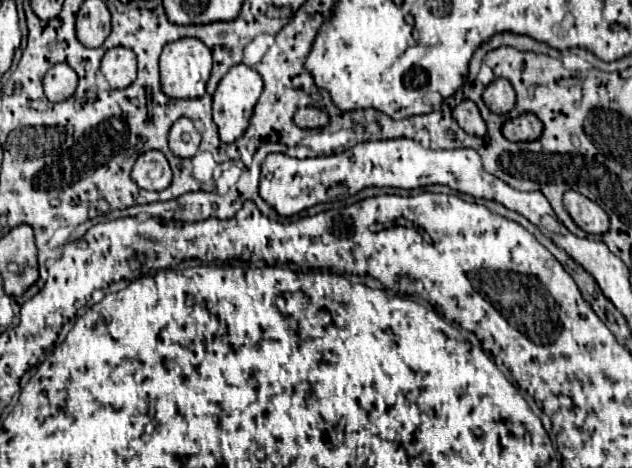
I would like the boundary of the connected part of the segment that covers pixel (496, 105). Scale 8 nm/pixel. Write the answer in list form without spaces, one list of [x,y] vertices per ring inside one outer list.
[[[496,78],[484,90],[484,104],[494,114],[508,114],[516,106],[516,92],[506,78]]]

